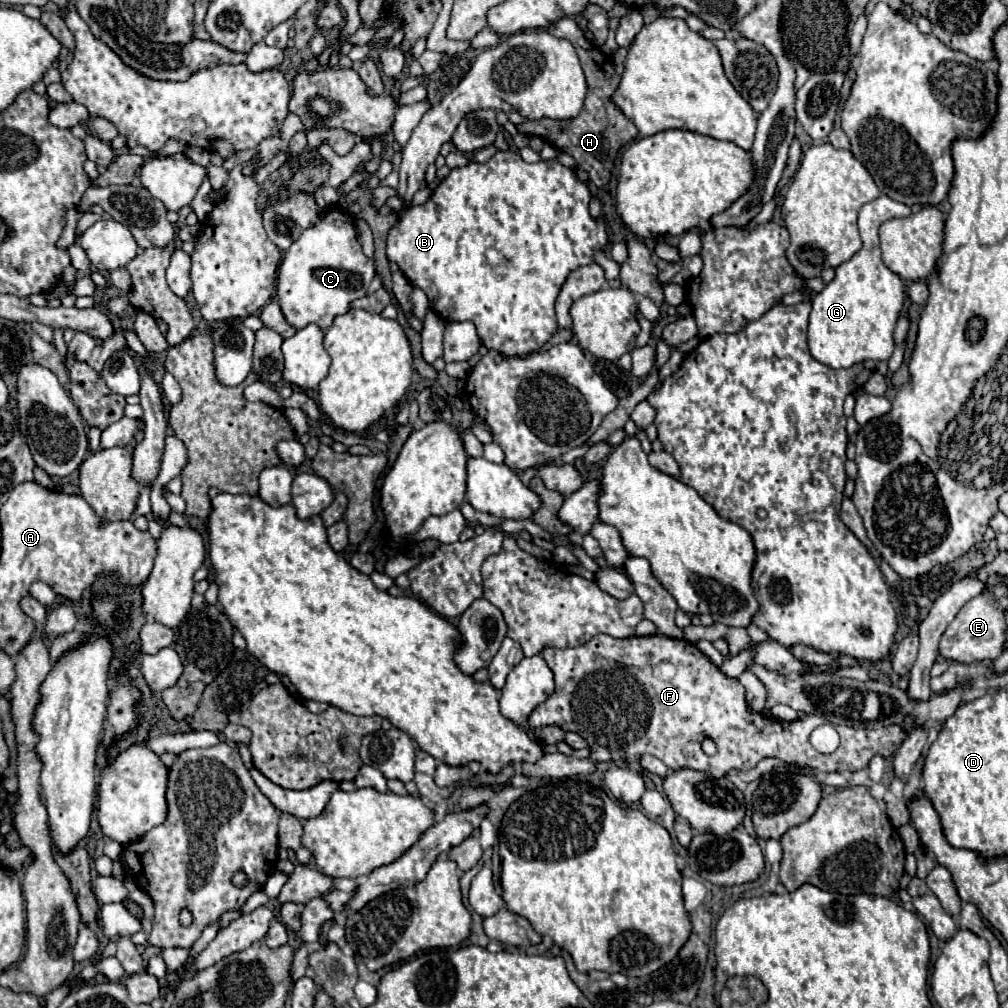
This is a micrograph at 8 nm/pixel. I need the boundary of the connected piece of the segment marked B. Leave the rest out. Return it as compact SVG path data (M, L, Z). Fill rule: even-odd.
M497 152L491 156L487 162L469 162L463 168L453 168L449 176L433 190L431 198L421 204L421 206L411 206L407 208L401 216L399 222L389 230L387 236L387 258L397 262L399 270L405 274L405 278L411 282L411 286L421 288L431 304L431 310L445 322L463 322L469 320L477 328L477 336L481 338L481 344L487 350L497 350L509 356L523 356L529 354L537 348L541 348L555 332L557 332L557 318L555 318L555 300L557 294L567 280L569 272L587 266L593 262L593 252L603 250L607 246L607 232L603 220L593 220L589 216L589 202L591 194L589 188L573 174L571 168L559 164L557 160L547 160L547 162L537 162L529 164L525 162L517 152Z

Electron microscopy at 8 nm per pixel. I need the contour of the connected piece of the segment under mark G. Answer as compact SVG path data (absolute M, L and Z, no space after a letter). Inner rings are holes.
M881 194L877 200L863 204L863 208L859 210L859 234L863 240L863 248L845 264L835 268L835 278L825 284L825 288L813 296L813 310L809 316L809 325L807 330L807 342L811 356L831 368L849 368L857 362L863 360L889 360L893 350L895 350L895 342L893 342L893 330L899 318L899 312L903 308L903 300L905 300L905 284L903 280L891 272L883 260L881 260L881 250L879 250L879 226L887 220L891 220L893 216L909 216L911 208L891 200L889 196Z

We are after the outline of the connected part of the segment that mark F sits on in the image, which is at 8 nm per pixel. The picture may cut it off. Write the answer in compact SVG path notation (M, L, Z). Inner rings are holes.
M597 634L593 640L589 640L589 642L583 644L583 646L563 648L563 650L561 650L561 648L545 648L545 650L541 652L541 656L545 658L547 666L551 668L551 672L553 672L553 676L555 676L555 692L553 692L543 704L539 704L539 708L535 708L535 712L531 712L527 724L529 724L531 728L539 728L539 726L559 726L559 728L565 730L565 732L575 732L575 734L583 736L583 738L587 740L587 748L589 748L589 752L591 752L589 758L591 758L593 762L619 762L619 760L623 760L623 762L631 764L631 762L637 762L639 756L643 756L643 754L651 754L651 756L657 756L659 760L663 760L671 770L677 770L677 768L693 768L693 770L703 770L703 772L707 772L707 774L711 774L711 776L727 776L731 768L737 768L737 770L745 770L745 772L747 772L747 770L755 768L761 758L777 756L777 758L781 758L783 762L787 762L787 764L795 762L795 764L799 764L799 766L811 766L811 768L815 768L817 772L825 774L825 772L845 772L845 770L853 772L853 770L861 770L861 768L865 768L865 766L869 764L869 760L871 760L875 754L885 756L885 758L893 756L893 754L899 750L899 746L903 744L903 740L905 740L905 732L903 732L899 726L895 726L895 724L889 726L889 728L877 728L877 730L873 730L873 728L855 730L855 728L847 728L847 726L835 726L835 730L837 730L839 736L841 736L841 744L839 744L839 748L837 748L833 754L821 754L821 752L817 752L817 750L811 746L809 734L811 734L813 728L817 728L817 726L823 724L823 718L809 714L805 720L779 722L777 718L751 712L751 710L747 708L745 690L743 690L743 686L739 684L739 680L725 676L711 660L707 660L707 656L703 656L703 652L699 652L699 648L697 648L693 642L669 638L669 636L663 636L663 634L631 636L631 638L613 638L613 636L607 636L607 634ZM703 734L711 736L711 738L717 742L717 754L715 754L715 756L707 756L707 754L701 750L701 738L703 738Z

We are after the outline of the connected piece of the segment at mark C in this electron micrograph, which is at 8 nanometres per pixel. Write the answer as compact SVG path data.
M333 208L325 212L319 224L307 228L285 252L277 270L279 306L293 328L303 328L313 322L321 330L327 330L335 316L345 314L355 298L367 294L373 276L373 260L361 250L351 214Z

